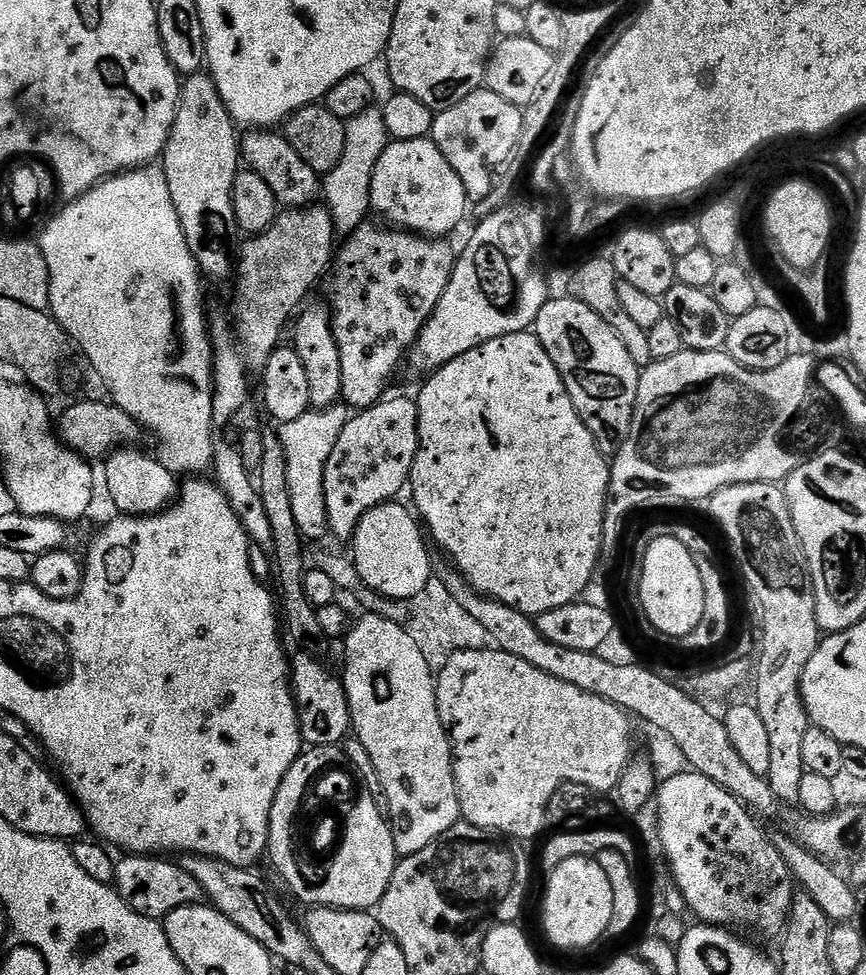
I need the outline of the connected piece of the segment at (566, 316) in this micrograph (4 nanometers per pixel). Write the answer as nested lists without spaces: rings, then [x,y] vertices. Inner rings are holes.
[[[567,294],[549,298],[538,310],[534,325],[534,334],[542,342],[550,362],[558,370],[578,418],[594,434],[600,451],[614,454],[630,430],[634,414],[634,398],[638,396],[638,382],[642,369],[636,365],[634,358],[622,346],[622,338],[609,326],[586,302],[573,300]]]

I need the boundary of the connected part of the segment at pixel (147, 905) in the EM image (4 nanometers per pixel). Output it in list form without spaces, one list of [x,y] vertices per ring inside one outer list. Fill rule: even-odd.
[[[128,854],[116,860],[116,893],[138,914],[151,920],[164,921],[174,910],[182,910],[182,906],[194,906],[205,903],[204,891],[198,882],[194,882],[191,874],[180,868],[179,863],[161,858],[156,854]]]

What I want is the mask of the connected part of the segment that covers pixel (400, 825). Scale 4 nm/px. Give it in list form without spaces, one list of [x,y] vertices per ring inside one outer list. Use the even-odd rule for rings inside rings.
[[[364,614],[361,617],[361,620],[353,628],[351,625],[347,629],[346,635],[342,640],[342,645],[344,644],[344,672],[342,671],[342,679],[348,705],[350,706],[351,731],[354,733],[354,739],[362,742],[362,746],[366,746],[366,754],[370,754],[370,762],[374,762],[375,779],[377,781],[380,780],[380,788],[384,791],[384,800],[388,803],[388,820],[392,823],[390,842],[396,848],[397,857],[403,858],[418,854],[418,850],[426,850],[426,846],[430,846],[430,842],[439,839],[454,825],[461,823],[462,817],[460,815],[460,803],[458,802],[458,790],[456,789],[454,766],[452,765],[452,743],[448,741],[448,729],[444,727],[440,711],[436,705],[434,673],[430,666],[426,664],[426,659],[422,656],[421,651],[418,650],[417,643],[410,638],[407,627],[398,622],[390,622],[381,616]]]

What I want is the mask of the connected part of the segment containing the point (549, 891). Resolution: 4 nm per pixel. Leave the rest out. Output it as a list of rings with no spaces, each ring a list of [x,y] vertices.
[[[573,856],[547,873],[546,879],[548,885],[544,888],[544,932],[548,935],[549,942],[556,948],[588,948],[600,939],[605,939],[614,910],[614,896],[599,859]]]

